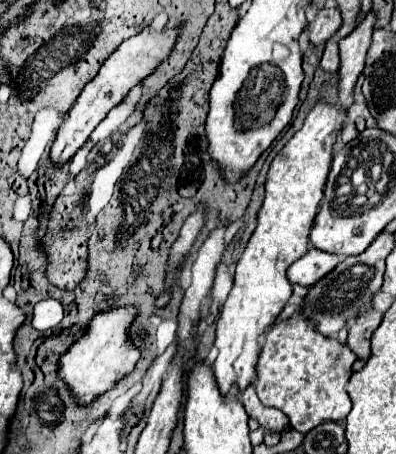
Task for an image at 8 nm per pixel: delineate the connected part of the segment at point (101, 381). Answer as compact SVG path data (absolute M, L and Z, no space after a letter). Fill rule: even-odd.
M116 307L108 313L100 313L92 319L86 333L68 349L68 353L62 355L58 375L68 383L72 395L82 405L90 405L98 395L112 389L140 359L140 349L128 341L128 325L132 325L132 309Z

